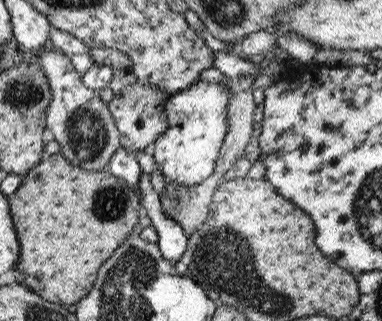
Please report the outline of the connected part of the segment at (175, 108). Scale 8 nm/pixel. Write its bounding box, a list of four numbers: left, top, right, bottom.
[151,80,231,185]

